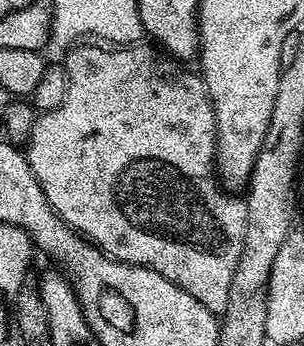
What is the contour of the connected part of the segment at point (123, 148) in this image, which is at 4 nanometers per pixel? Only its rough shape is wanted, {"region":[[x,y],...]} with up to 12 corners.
{"region":[[76,44],[26,157],[67,226],[223,315],[248,204],[203,77]]}

